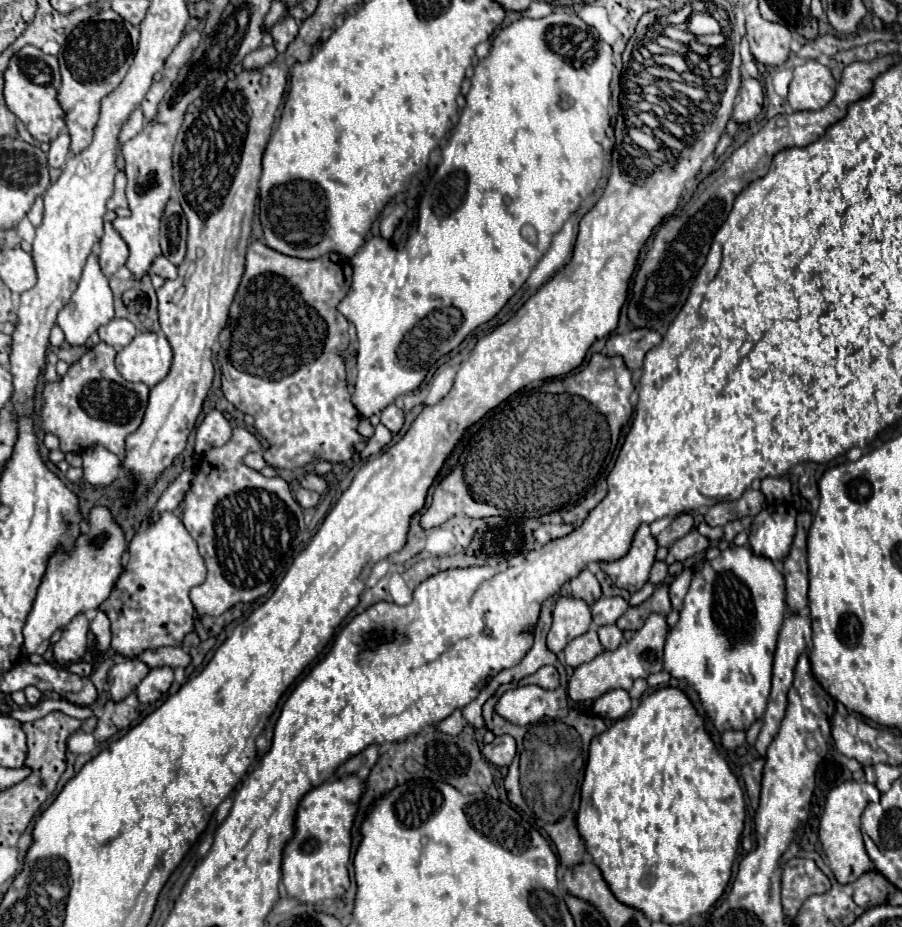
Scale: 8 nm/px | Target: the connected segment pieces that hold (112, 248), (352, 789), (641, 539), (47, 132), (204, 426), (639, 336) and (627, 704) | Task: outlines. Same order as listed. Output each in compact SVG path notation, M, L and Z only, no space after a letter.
M110 222L104 224L104 236L100 242L100 266L104 274L112 276L114 268L118 270L128 260L128 244L122 236L112 228Z
M356 776L328 780L310 790L294 820L294 836L282 852L282 884L286 894L300 904L316 904L326 898L342 896L348 886L348 860L350 860L350 828L358 810L358 800L364 792L364 782Z
M642 524L638 532L634 534L630 552L616 562L602 562L600 566L618 588L624 588L630 594L634 594L638 590L630 590L630 588L642 588L648 582L648 574L654 564L656 548L658 546L656 546L654 536L650 534L648 524Z
M24 46L18 54L12 56L10 66L4 74L6 106L16 118L24 122L28 132L38 142L52 142L66 128L64 110L56 100L58 88L60 88L60 68L56 56L48 56L34 46Z
M218 410L206 414L196 432L196 452L208 452L214 446L224 446L232 436L232 426Z
M648 328L630 330L626 334L616 334L616 336L608 338L606 354L608 356L620 356L624 360L626 368L638 370L638 368L642 368L646 352L650 348L658 346L660 340L662 340L662 336L654 330L648 330Z
M610 690L592 704L594 714L598 714L600 718L610 718L610 720L624 718L630 712L630 708L632 708L632 702L626 690Z

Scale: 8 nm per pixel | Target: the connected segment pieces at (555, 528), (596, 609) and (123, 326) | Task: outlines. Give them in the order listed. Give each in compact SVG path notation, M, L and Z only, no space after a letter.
M542 524L534 530L534 538L538 546L544 546L550 540L562 538L574 530L574 524Z
M602 596L600 600L596 600L596 604L590 606L592 612L592 622L596 626L608 626L608 624L616 624L616 620L628 610L628 602L620 596L614 598L606 598Z
M114 318L106 326L100 326L98 334L100 334L102 342L106 342L106 344L110 344L114 348L124 348L124 346L128 346L132 342L132 338L138 334L138 330L130 320Z

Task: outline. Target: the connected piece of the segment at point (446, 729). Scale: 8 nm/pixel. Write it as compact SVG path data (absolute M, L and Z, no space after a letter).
M456 710L452 712L448 718L444 718L438 728L444 732L444 734L460 734L462 728L464 728L464 718L462 718L462 712Z

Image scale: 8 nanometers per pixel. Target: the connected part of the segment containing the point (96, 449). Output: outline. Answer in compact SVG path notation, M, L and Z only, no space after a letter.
M92 446L84 450L82 460L84 480L92 486L110 486L122 468L120 458L102 446Z

